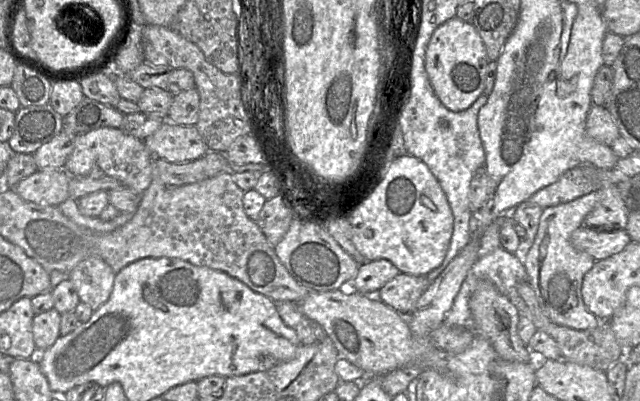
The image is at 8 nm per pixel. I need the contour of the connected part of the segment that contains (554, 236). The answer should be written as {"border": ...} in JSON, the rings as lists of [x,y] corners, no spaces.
{"border":[[[594,190],[570,202],[545,208],[535,240],[524,258],[522,256],[528,281],[543,311],[553,322],[578,330],[594,329],[599,324],[597,316],[587,309],[582,297],[584,275],[596,260],[572,245],[571,234],[584,224],[584,219],[597,204],[599,194],[600,191]]]}

